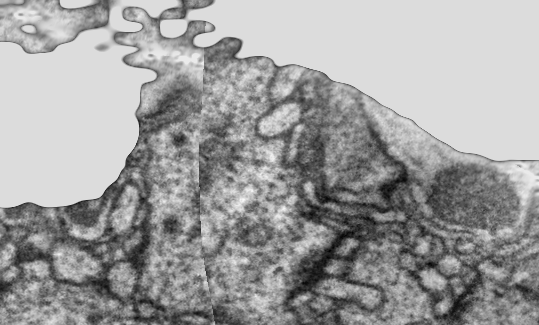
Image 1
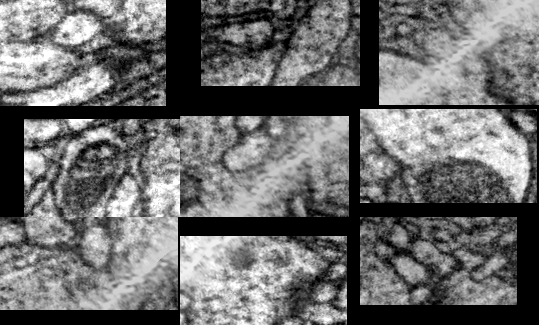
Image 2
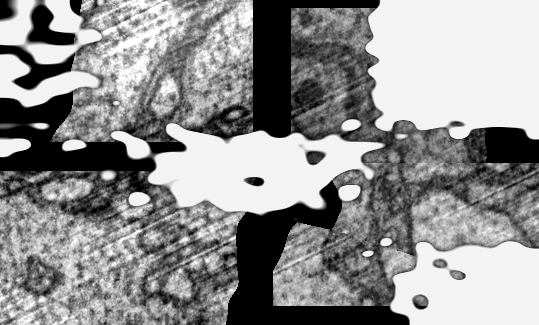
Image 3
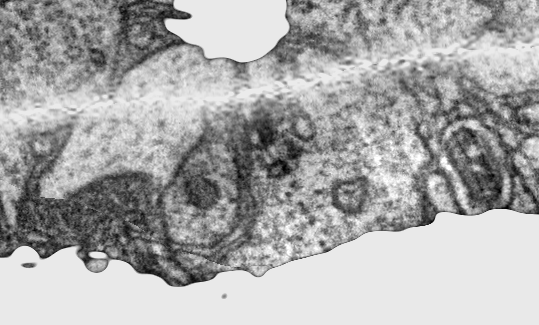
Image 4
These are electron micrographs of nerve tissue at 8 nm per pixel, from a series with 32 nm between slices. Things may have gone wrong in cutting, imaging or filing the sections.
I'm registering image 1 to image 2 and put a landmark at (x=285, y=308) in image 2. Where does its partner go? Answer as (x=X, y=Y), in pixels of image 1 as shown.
(x=298, y=282)

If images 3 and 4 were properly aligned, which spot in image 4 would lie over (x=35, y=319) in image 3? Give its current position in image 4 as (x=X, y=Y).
(x=307, y=197)

